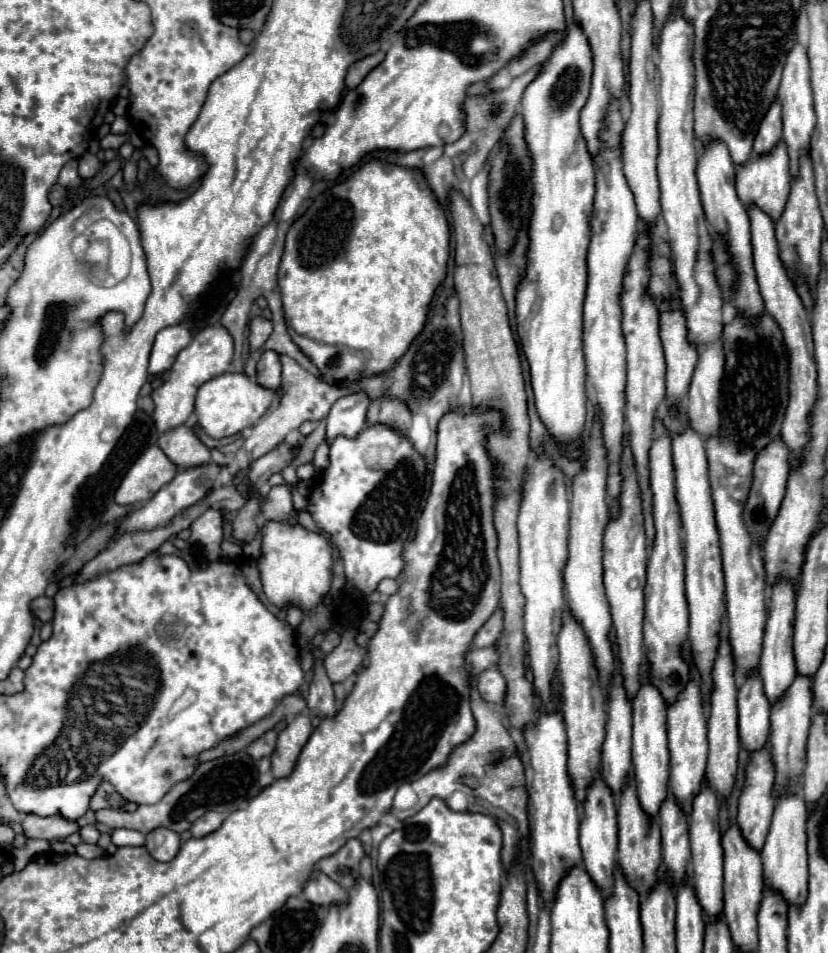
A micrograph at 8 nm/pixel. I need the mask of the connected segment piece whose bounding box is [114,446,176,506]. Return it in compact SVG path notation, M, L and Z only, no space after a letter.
M150 446L124 476L114 494L114 500L124 506L146 502L174 476L176 466L162 454L158 446Z

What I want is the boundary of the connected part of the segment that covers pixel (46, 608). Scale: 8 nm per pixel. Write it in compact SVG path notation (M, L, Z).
M40 596L40 598L32 600L30 608L32 608L32 614L34 614L38 620L42 620L42 622L50 622L52 616L54 616L54 602L52 602L52 598Z

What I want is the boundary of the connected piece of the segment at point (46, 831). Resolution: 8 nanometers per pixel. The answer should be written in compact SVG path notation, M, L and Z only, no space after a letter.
M34 814L24 816L22 830L26 838L40 838L40 840L66 840L70 834L78 832L76 822L66 822L62 816L54 818L40 818Z

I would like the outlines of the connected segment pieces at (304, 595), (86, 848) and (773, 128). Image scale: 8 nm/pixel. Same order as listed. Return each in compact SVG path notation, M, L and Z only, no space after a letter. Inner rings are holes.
M266 520L260 524L260 558L258 572L262 590L270 604L284 608L288 602L296 602L304 606L304 614L314 612L314 608L324 600L332 586L332 568L334 556L328 538L322 532L306 530L300 524Z
M82 842L82 844L76 846L76 854L82 856L82 858L100 858L100 856L104 856L106 852L104 852L102 848L98 848L96 844L86 844L86 842Z
M774 100L764 120L760 122L758 134L754 138L754 154L764 154L766 150L770 150L770 146L776 146L780 138L782 138L782 106L778 100Z

